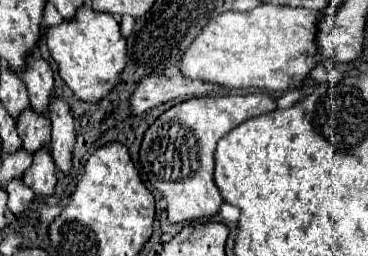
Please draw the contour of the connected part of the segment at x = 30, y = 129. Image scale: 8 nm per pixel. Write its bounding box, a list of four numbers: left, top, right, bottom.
[16,106,50,152]

